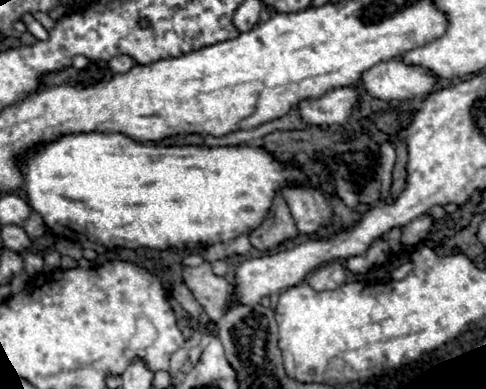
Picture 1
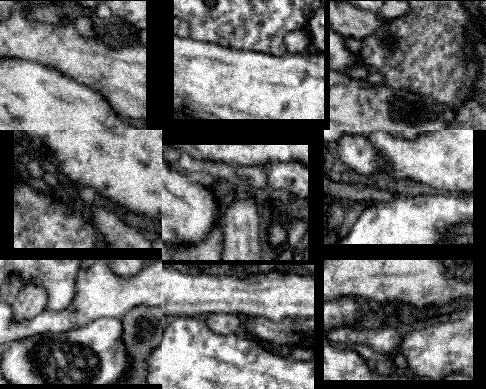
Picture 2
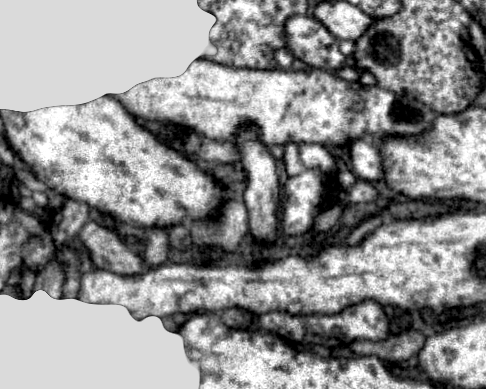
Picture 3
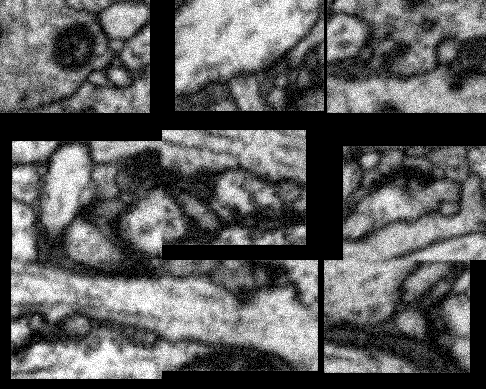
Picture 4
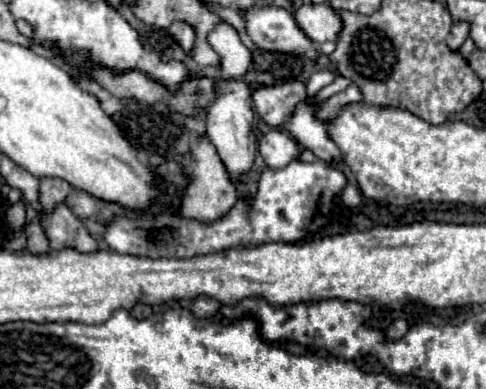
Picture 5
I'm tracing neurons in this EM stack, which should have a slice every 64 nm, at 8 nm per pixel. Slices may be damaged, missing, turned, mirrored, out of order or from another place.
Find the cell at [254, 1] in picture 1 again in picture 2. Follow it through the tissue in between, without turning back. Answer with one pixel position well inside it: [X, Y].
[297, 42]

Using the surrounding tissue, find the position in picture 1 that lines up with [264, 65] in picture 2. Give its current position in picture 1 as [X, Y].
[225, 54]

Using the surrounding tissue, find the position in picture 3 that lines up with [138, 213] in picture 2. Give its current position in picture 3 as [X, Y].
[132, 229]

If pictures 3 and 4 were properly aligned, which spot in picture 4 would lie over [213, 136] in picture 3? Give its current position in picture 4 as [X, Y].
[105, 170]

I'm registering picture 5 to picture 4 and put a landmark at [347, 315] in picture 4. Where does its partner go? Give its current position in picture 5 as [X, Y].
[408, 196]

